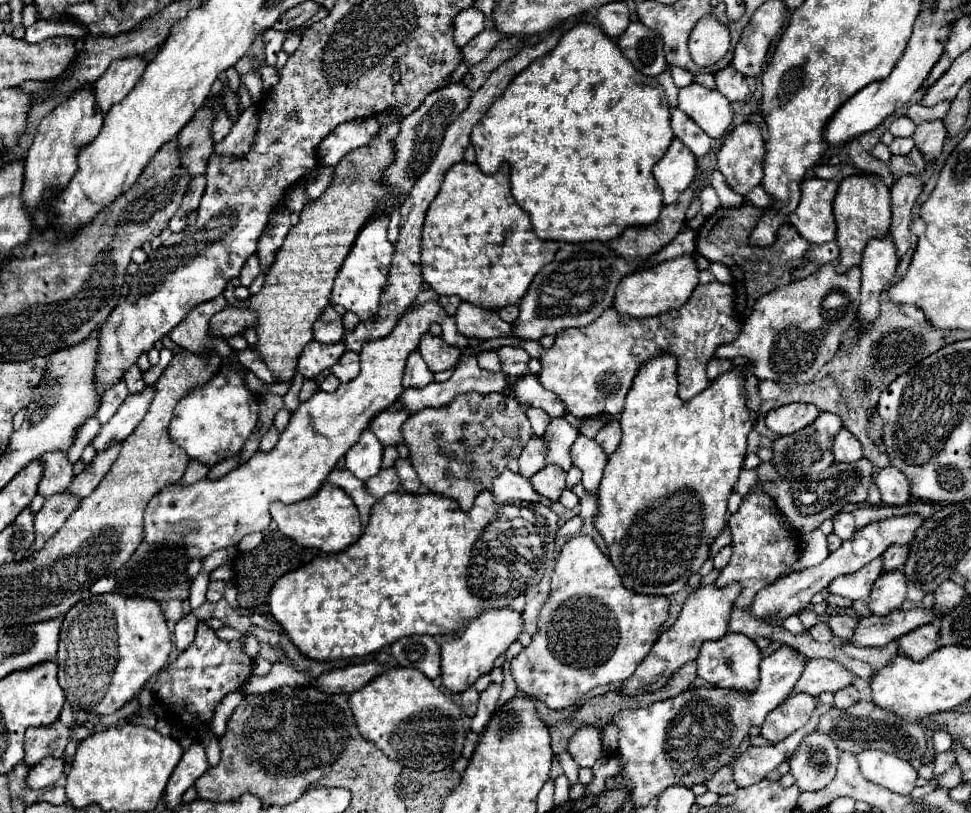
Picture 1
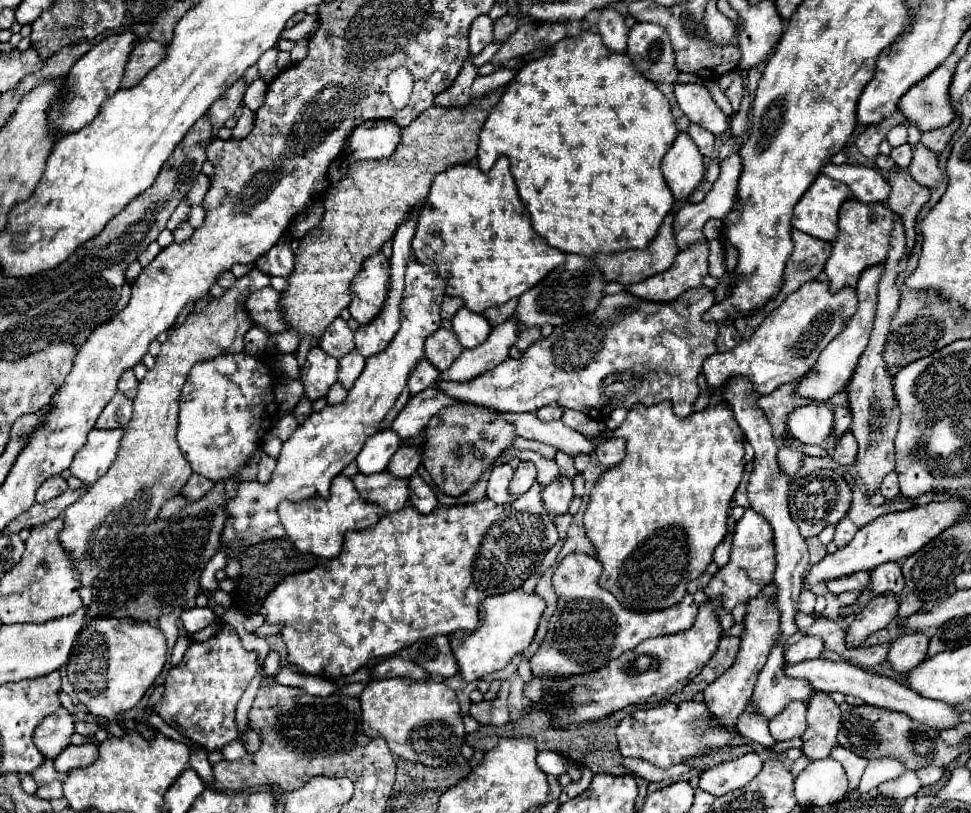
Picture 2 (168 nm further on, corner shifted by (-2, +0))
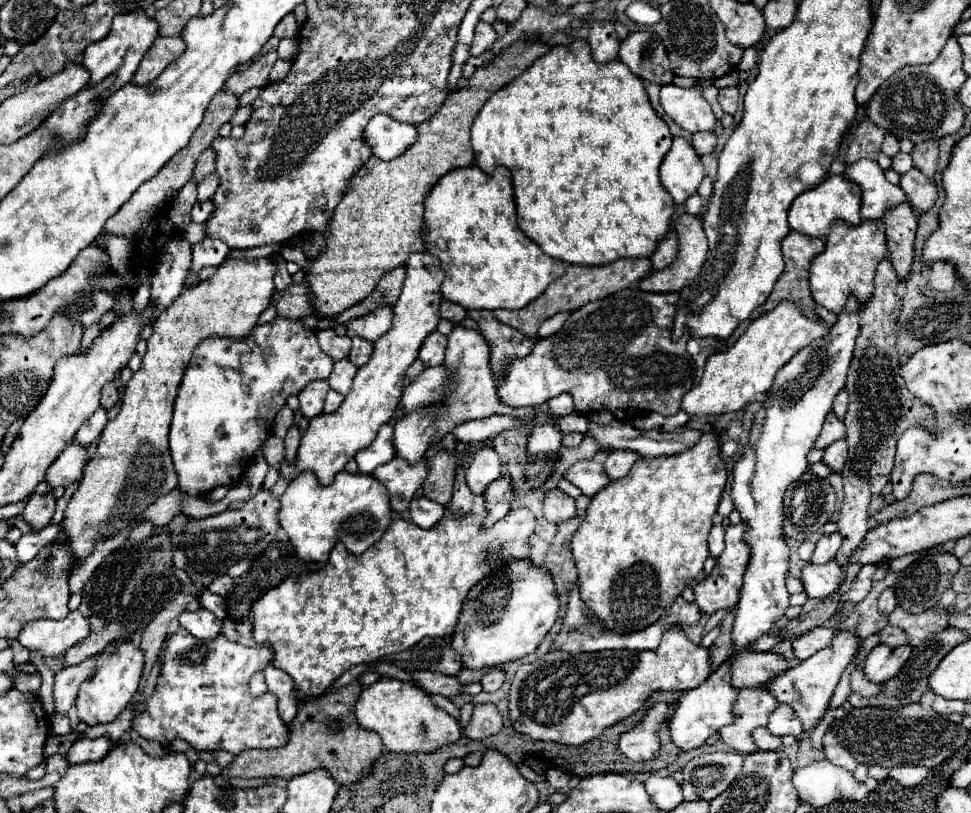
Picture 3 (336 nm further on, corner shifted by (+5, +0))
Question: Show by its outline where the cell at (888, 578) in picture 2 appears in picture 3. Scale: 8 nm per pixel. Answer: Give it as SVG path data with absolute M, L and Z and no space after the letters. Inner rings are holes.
M885 588L885 590L881 592L881 596L879 596L879 610L881 610L885 616L889 616L889 614L895 610L895 606L897 606L895 590L893 590L893 588Z

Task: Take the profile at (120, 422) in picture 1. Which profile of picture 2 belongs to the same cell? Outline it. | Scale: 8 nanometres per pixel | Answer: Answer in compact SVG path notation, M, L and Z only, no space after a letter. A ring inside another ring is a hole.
M90 430L86 444L76 452L70 464L70 472L84 484L94 484L114 462L122 438L118 430Z

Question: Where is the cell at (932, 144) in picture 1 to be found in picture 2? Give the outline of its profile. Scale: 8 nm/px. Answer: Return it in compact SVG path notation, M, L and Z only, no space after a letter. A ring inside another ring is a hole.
M916 144L914 146L914 158L912 158L912 164L908 168L908 172L912 174L912 178L926 186L926 188L936 188L940 182L942 182L942 172L938 168L938 158L934 152L930 152L928 148L924 150L922 144Z

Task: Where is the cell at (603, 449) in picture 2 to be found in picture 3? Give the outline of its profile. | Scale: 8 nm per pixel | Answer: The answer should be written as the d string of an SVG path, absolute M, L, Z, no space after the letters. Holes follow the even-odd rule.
M611 450L611 452L607 454L605 464L603 464L605 474L607 474L611 480L623 478L623 476L631 470L631 466L633 466L633 462L635 462L637 458L639 458L639 454L633 452L633 450Z

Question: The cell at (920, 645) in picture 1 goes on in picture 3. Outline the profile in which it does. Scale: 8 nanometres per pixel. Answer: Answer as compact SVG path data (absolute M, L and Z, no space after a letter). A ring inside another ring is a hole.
M887 644L875 646L865 660L865 666L863 666L865 676L871 682L887 682L903 668L907 658L911 656L911 650L913 648L909 644L903 644L897 648L891 648Z

